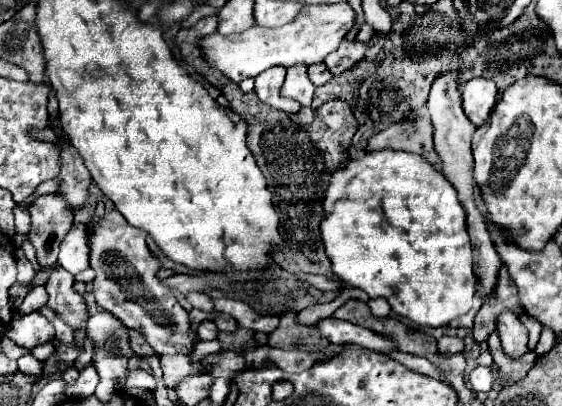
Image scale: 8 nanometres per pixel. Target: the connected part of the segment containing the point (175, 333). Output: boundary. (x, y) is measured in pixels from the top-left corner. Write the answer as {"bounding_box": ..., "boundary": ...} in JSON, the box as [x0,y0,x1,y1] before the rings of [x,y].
{"bounding_box":[91,212,205,390],"boundary":[[[105,212],[103,220],[93,218],[91,222],[91,268],[97,272],[97,278],[91,282],[97,304],[111,312],[125,328],[137,330],[145,336],[149,346],[159,354],[163,380],[161,384],[169,390],[175,390],[185,378],[205,374],[201,360],[191,360],[193,346],[199,342],[197,330],[191,328],[189,314],[181,308],[177,298],[163,280],[155,274],[159,270],[159,260],[149,252],[145,238],[147,234],[139,228],[133,228],[117,212]]]}

